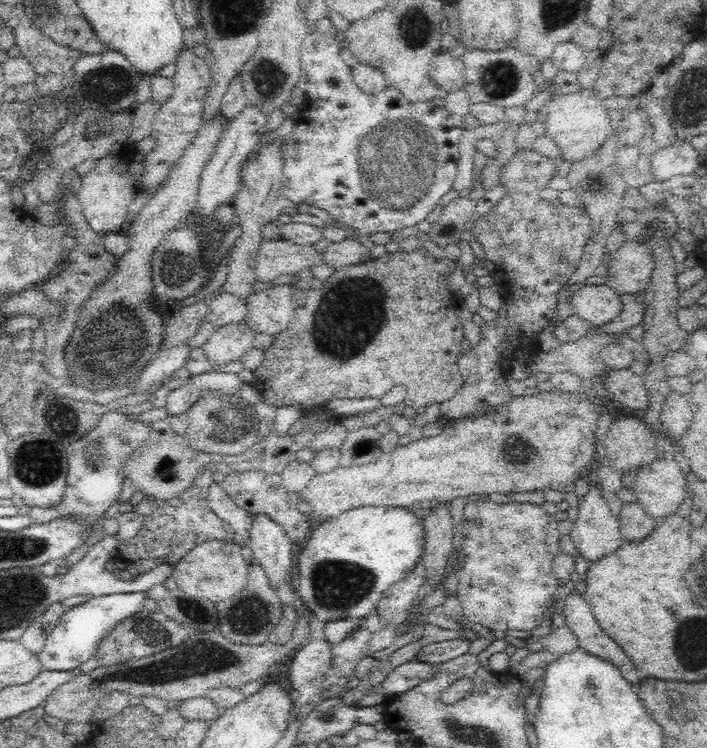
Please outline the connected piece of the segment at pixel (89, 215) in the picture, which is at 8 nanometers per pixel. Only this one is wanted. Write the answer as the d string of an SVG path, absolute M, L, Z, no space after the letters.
M106 154L85 176L78 188L77 200L82 208L84 219L92 231L100 236L117 233L124 229L128 206L134 201L138 192L136 181L131 176L122 176L115 170L118 159L124 159L124 154Z

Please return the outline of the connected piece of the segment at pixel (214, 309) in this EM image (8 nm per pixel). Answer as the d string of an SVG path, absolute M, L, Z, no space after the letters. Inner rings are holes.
M222 291L208 306L206 319L218 329L218 326L240 322L246 313L246 299Z

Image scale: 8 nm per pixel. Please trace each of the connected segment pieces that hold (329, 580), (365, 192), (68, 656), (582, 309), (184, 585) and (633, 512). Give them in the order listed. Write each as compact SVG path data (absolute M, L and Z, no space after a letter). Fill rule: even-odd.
M363 506L322 522L298 555L296 589L316 620L342 620L342 640L346 640L362 626L360 620L375 613L386 589L421 562L426 533L413 507ZM342 612L350 616L342 618Z
M310 30L302 43L300 51L301 70L297 86L304 91L306 103L297 118L296 128L288 134L288 137L284 138L284 168L282 168L283 175L281 176L281 187L279 188L280 196L288 198L288 200L297 205L305 203L325 210L336 220L336 223L346 225L346 228L350 227L354 231L354 235L353 233L351 234L354 237L370 237L379 232L394 233L398 229L416 227L418 223L427 219L428 214L432 212L432 208L439 204L439 200L452 190L452 183L457 175L456 160L459 157L459 139L462 132L466 130L466 125L471 124L444 106L432 105L431 100L416 102L416 104L407 102L403 94L400 94L389 85L384 90L380 90L380 92L366 94L353 81L351 68L347 67L342 61L338 45L338 39L328 33L320 33L316 30Z
M145 591L122 596L122 593L94 597L83 604L66 609L57 626L51 627L39 659L48 671L72 671L95 656L98 644L122 619L144 608Z
M580 285L569 296L573 314L588 320L594 327L612 322L622 312L620 295L609 286Z
M206 540L202 544L196 544L172 565L171 576L176 581L177 588L188 596L205 598L214 603L224 602L246 586L249 564L242 557L240 549L233 542Z
M637 502L621 506L616 516L619 520L619 531L627 542L644 540L659 522L659 520L648 516Z

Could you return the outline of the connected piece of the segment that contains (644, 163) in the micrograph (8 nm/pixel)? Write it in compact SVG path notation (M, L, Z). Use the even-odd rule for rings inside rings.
M636 146L621 148L615 160L622 178L631 187L638 188L654 181L649 157Z

